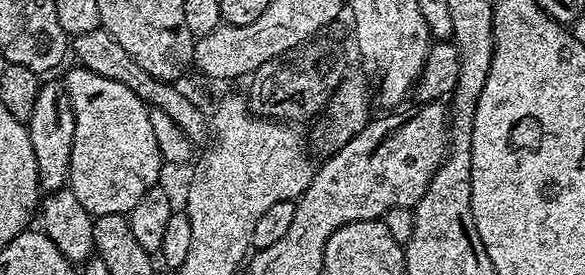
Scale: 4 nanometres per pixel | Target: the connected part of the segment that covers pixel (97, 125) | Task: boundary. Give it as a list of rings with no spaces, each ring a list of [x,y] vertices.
[[[79,64],[73,67],[62,78],[74,112],[74,148],[70,156],[68,186],[88,214],[127,216],[134,204],[161,181],[162,159],[158,140],[154,140],[154,128],[150,128],[150,108],[134,96],[126,84],[106,80],[106,76],[98,76],[98,72],[90,72]]]

